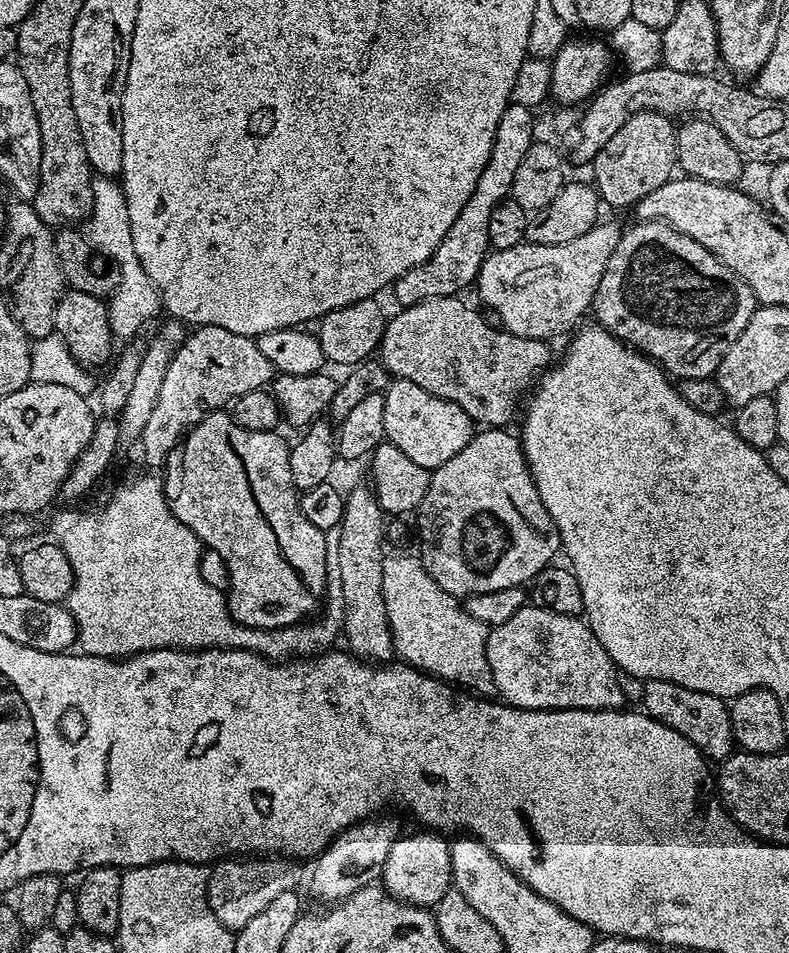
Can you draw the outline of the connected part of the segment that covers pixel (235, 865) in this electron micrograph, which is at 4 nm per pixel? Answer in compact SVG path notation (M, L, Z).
M225 858L211 865L208 874L208 905L224 928L238 930L250 922L278 894L297 887L300 872L288 858Z

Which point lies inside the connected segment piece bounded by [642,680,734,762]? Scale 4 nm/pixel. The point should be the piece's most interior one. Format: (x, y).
(703, 719)

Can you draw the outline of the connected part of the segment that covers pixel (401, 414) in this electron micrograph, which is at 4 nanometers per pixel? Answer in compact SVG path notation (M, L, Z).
M393 379L384 392L384 401L387 443L398 446L398 450L418 462L418 466L429 470L442 466L442 462L450 462L450 458L472 440L474 422L464 413L462 406L430 394L422 390L422 386L414 386L414 382Z

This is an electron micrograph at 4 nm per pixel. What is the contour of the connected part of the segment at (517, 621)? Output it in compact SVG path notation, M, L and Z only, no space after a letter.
M535 602L525 603L514 614L514 618L502 622L502 626L491 629L486 642L486 660L490 662L490 674L494 674L496 696L513 708L526 710L562 710L563 708L623 709L624 688L620 685L616 663L602 650L602 642L580 616L558 614L554 610L541 608Z

